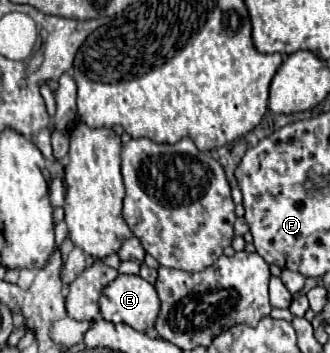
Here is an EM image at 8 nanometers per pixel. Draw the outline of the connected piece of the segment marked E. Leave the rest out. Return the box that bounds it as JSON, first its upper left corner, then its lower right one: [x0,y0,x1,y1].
[100,275,160,331]

